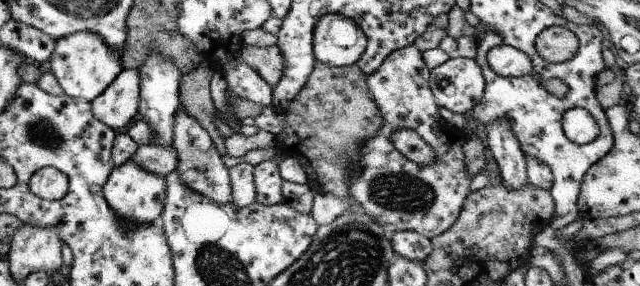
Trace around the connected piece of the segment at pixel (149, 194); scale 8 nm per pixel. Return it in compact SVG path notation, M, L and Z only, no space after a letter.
M127 160L125 164L113 169L104 187L104 198L109 208L129 224L153 224L160 221L163 214L167 184L163 176L145 172L141 166L137 166L133 160Z

